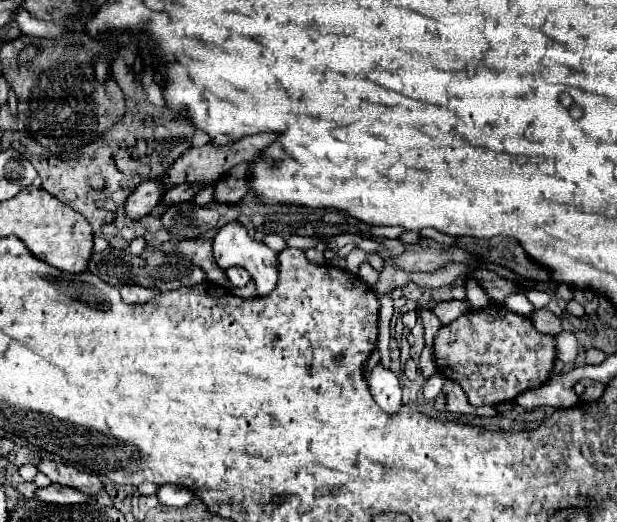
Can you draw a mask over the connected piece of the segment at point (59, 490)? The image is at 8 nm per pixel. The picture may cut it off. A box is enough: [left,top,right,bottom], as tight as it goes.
[35,484,89,504]

